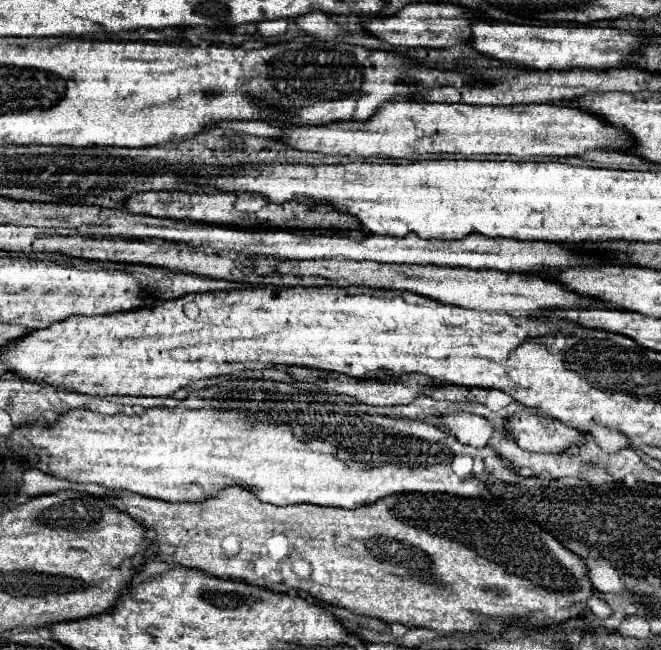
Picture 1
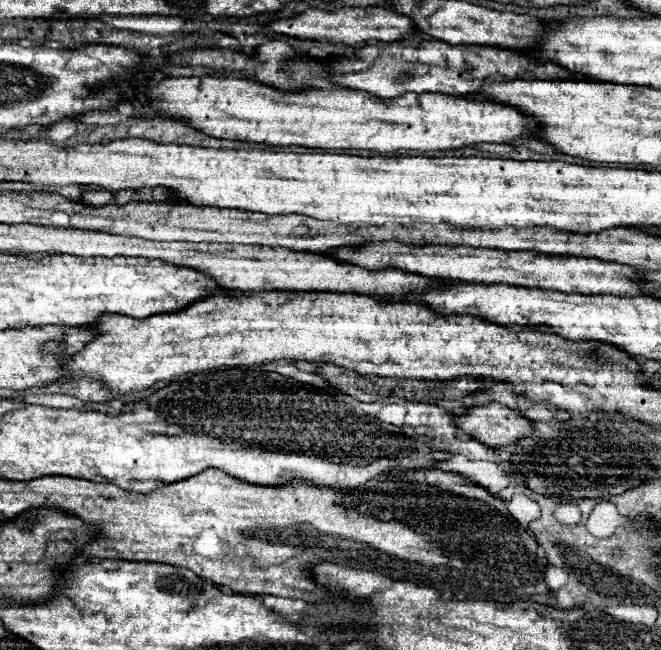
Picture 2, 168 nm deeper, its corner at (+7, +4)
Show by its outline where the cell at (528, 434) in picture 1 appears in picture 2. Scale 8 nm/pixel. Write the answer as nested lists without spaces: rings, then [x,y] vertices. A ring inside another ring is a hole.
[[[498,402],[468,408],[456,418],[456,426],[490,448],[508,446],[518,438],[532,434],[530,420],[522,418],[518,410],[506,408]]]

